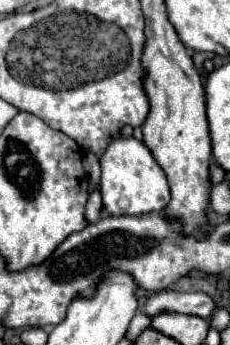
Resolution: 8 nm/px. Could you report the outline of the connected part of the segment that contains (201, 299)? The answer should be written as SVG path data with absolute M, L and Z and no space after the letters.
M162 290L162 292L154 292L152 296L146 298L144 304L144 312L146 316L154 318L158 314L190 314L190 316L200 316L200 318L208 318L214 310L214 300L204 294L204 292L174 292L174 290Z

